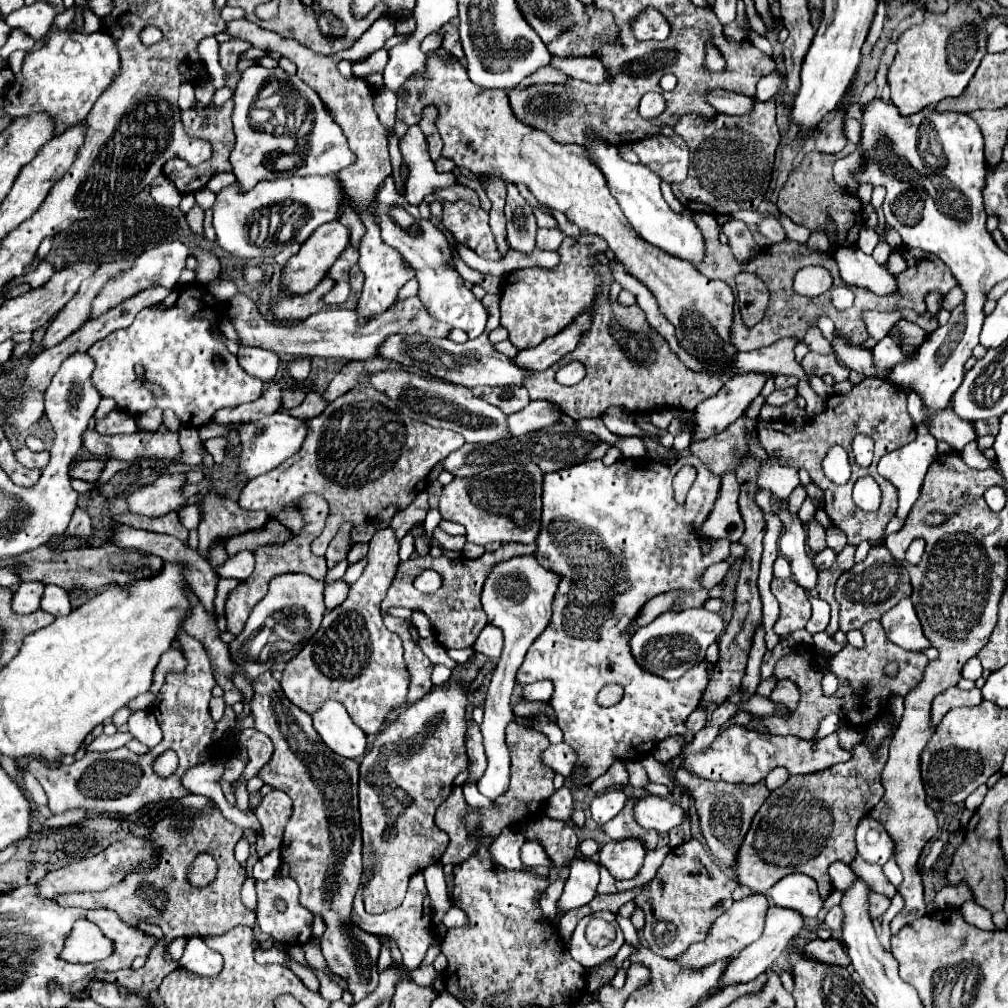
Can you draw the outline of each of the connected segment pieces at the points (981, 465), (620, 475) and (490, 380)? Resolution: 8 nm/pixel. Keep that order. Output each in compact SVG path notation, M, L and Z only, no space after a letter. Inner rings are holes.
M976 441L972 445L966 445L962 451L960 451L960 457L964 459L964 463L972 469L988 469L990 467L990 461L978 451L976 447Z
M650 457L620 459L610 467L596 459L584 461L584 465L572 465L572 469L562 469L560 473L546 473L544 477L544 507L542 525L536 539L536 561L544 569L554 571L560 577L560 585L552 603L552 619L528 649L516 681L526 685L550 679L554 683L554 693L548 703L552 705L556 721L564 733L564 743L568 743L578 755L574 769L584 767L582 775L574 771L570 773L574 789L588 787L604 775L614 761L638 761L648 757L656 745L668 737L684 737L682 747L690 745L694 739L694 733L686 727L686 719L704 697L708 685L708 661L692 667L676 681L660 679L640 669L632 657L632 633L628 627L638 617L642 607L656 595L678 591L680 597L674 601L672 611L700 609L710 599L708 589L700 585L700 577L710 565L726 561L730 555L728 539L712 539L702 531L702 523L712 511L718 491L720 477L706 469L698 457L678 459L672 467ZM684 465L692 465L696 469L696 481L690 487L684 505L680 505L674 499L672 477ZM704 543L710 543L708 553L702 553ZM608 683L622 685L624 697L614 707L600 707L596 703L596 695Z
M394 333L386 337L380 343L378 357L396 361L404 367L418 367L438 379L446 379L452 383L460 383L464 387L478 387L478 385L488 385L488 387L500 387L500 385L522 385L528 373L526 369L520 369L514 365L514 361L502 353L498 353L492 343L488 341L488 333L482 333L474 341L466 341L462 345L450 341L450 339L432 339L424 335L400 335Z

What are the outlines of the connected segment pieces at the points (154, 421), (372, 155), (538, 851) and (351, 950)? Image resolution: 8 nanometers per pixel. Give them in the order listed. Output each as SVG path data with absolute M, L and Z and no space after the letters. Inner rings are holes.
M148 409L146 413L140 413L136 419L138 429L144 431L158 431L160 423L162 423L162 409Z
M246 19L232 21L226 31L230 35L238 37L238 39L244 39L244 41L252 43L258 49L270 49L272 53L280 53L280 55L288 57L290 61L294 61L298 65L298 77L306 85L316 89L316 93L328 105L336 123L342 127L352 153L356 155L356 163L350 165L348 169L342 169L336 177L340 177L340 183L344 185L344 193L348 193L348 199L352 203L360 201L360 205L364 205L364 209L368 209L368 201L372 201L372 193L376 193L376 185L380 185L380 181L384 181L384 177L392 175L386 131L380 125L380 121L376 117L376 111L372 107L374 89L360 77L350 77L346 81L338 73L335 61L330 55L318 55L312 49L300 45L298 41L284 41L284 37L276 37L276 33L268 33L266 29L260 29L258 25L252 25ZM352 91L354 91L354 95L352 95Z
M526 839L526 843L520 849L520 859L528 867L546 867L550 871L554 869L554 865L552 865L550 857L546 855L544 847L538 841L534 841L534 839Z
M264 673L256 679L252 679L252 699L250 699L250 711L254 717L254 727L262 733L266 733L274 743L274 755L272 759L260 769L258 777L264 779L264 783L272 785L274 789L284 791L294 801L294 813L286 825L284 831L284 843L282 843L282 859L290 865L290 875L296 879L300 887L300 903L310 909L314 915L322 915L326 923L326 931L320 937L320 947L324 953L324 959L328 967L348 979L348 989L352 993L352 1003L358 1003L366 999L374 989L378 987L378 953L380 953L380 941L376 935L364 933L362 929L356 929L354 923L346 917L352 911L352 901L358 889L360 873L362 873L362 833L360 833L360 813L358 813L358 763L354 759L340 757L332 753L324 741L320 741L320 735L312 729L312 717L290 703L290 699L284 695L280 683L272 677L272 673Z

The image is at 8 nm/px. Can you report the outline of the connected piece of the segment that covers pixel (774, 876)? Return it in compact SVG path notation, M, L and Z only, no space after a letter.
M896 695L891 697L888 706L894 713L894 729L886 739L886 743L876 751L870 753L870 749L860 743L852 749L852 761L848 763L838 763L830 769L824 769L820 773L810 773L810 775L790 775L786 785L782 789L770 791L768 801L760 807L756 817L752 819L752 827L744 839L744 845L740 847L738 859L736 859L736 879L750 887L754 893L768 893L780 877L790 875L790 873L806 873L818 883L820 897L826 899L832 893L832 883L828 877L828 867L834 861L850 863L856 857L856 843L854 843L854 831L858 821L868 815L868 811L882 799L884 791L880 785L880 773L884 769L884 761L888 759L888 743L890 743L894 731L896 730L900 717L904 712L904 697Z

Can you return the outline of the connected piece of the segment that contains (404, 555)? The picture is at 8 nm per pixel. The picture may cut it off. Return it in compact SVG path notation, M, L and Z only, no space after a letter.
M409 531L401 540L399 547L400 561L406 561L410 558L411 554L415 551L414 538Z

